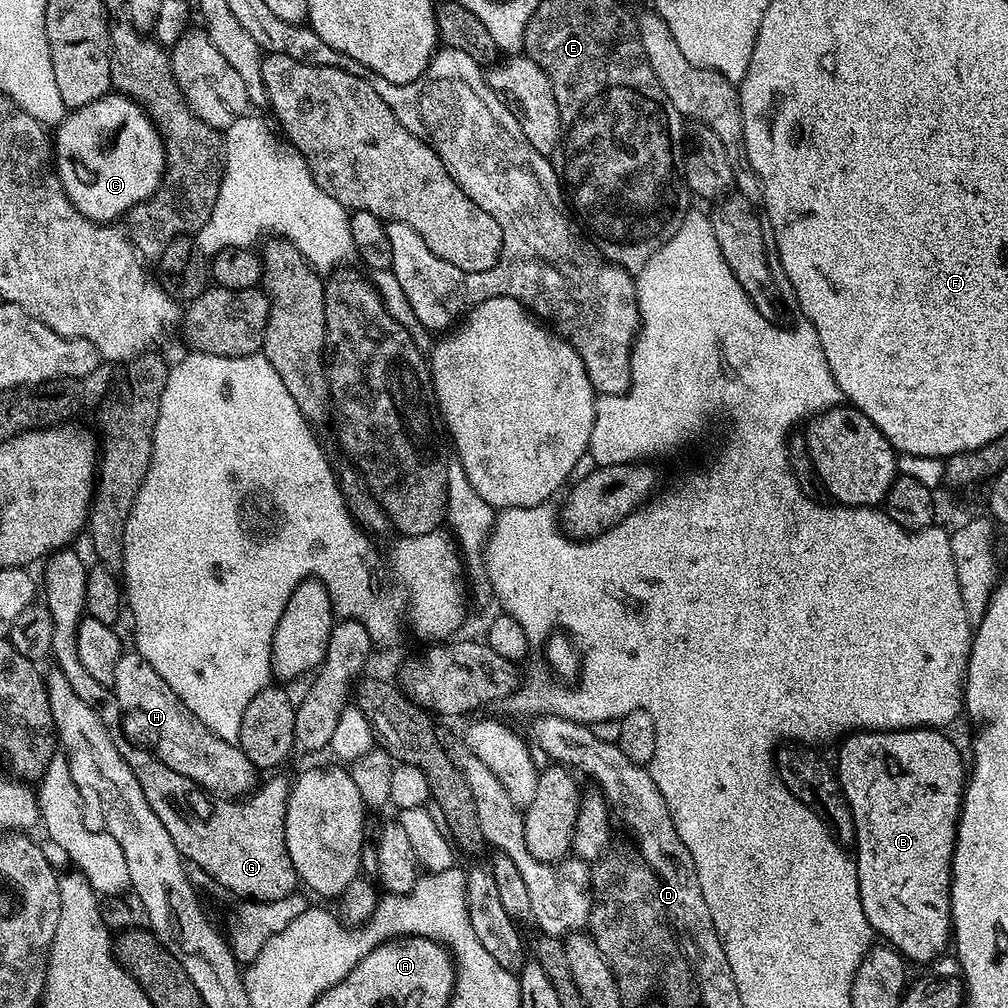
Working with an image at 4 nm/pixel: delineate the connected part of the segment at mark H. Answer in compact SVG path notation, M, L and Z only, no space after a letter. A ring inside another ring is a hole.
M129 650L129 652L125 651L120 655L114 666L110 687L120 707L122 727L129 740L139 748L145 748L152 753L170 770L190 778L195 784L199 784L204 791L213 793L220 798L240 798L251 793L257 787L258 770L245 758L239 747L236 744L227 744L226 741L219 740L202 721L196 719L184 707L183 702L178 698L178 694L174 694L174 690L170 690L170 686L166 686L166 682L162 682L162 678L154 670L154 666L147 664L139 652Z

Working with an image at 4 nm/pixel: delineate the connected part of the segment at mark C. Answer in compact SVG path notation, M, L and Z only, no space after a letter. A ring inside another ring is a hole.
M109 94L69 111L60 121L54 132L54 167L72 205L90 210L92 219L97 222L116 222L120 215L123 217L137 206L147 205L160 189L166 167L164 139L152 123L151 115L133 97Z

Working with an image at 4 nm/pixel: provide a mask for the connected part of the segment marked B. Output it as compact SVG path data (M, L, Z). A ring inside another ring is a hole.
M904 728L900 732L874 732L857 730L845 735L839 741L840 753L834 759L834 771L844 798L852 811L852 821L856 827L854 841L854 859L858 874L858 890L862 898L862 910L870 922L873 933L877 937L885 936L901 957L912 960L932 960L944 947L949 947L952 934L952 907L948 891L952 889L952 852L956 849L956 824L960 821L960 803L964 801L964 786L966 783L966 760L960 757L958 749L952 745L952 740L943 731L935 728Z

